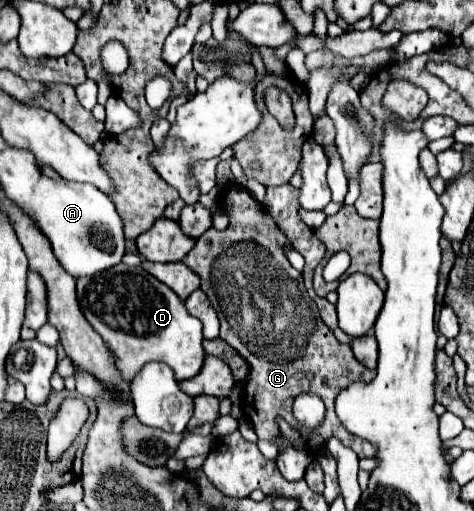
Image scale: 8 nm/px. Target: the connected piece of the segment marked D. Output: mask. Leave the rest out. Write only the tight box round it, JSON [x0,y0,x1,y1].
[78,263,206,381]

